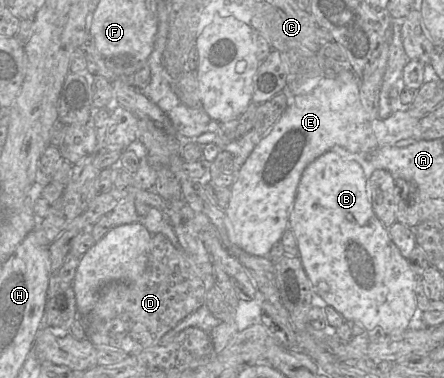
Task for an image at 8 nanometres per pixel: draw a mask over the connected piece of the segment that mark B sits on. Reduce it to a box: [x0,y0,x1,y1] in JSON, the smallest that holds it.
[289,150,417,334]

